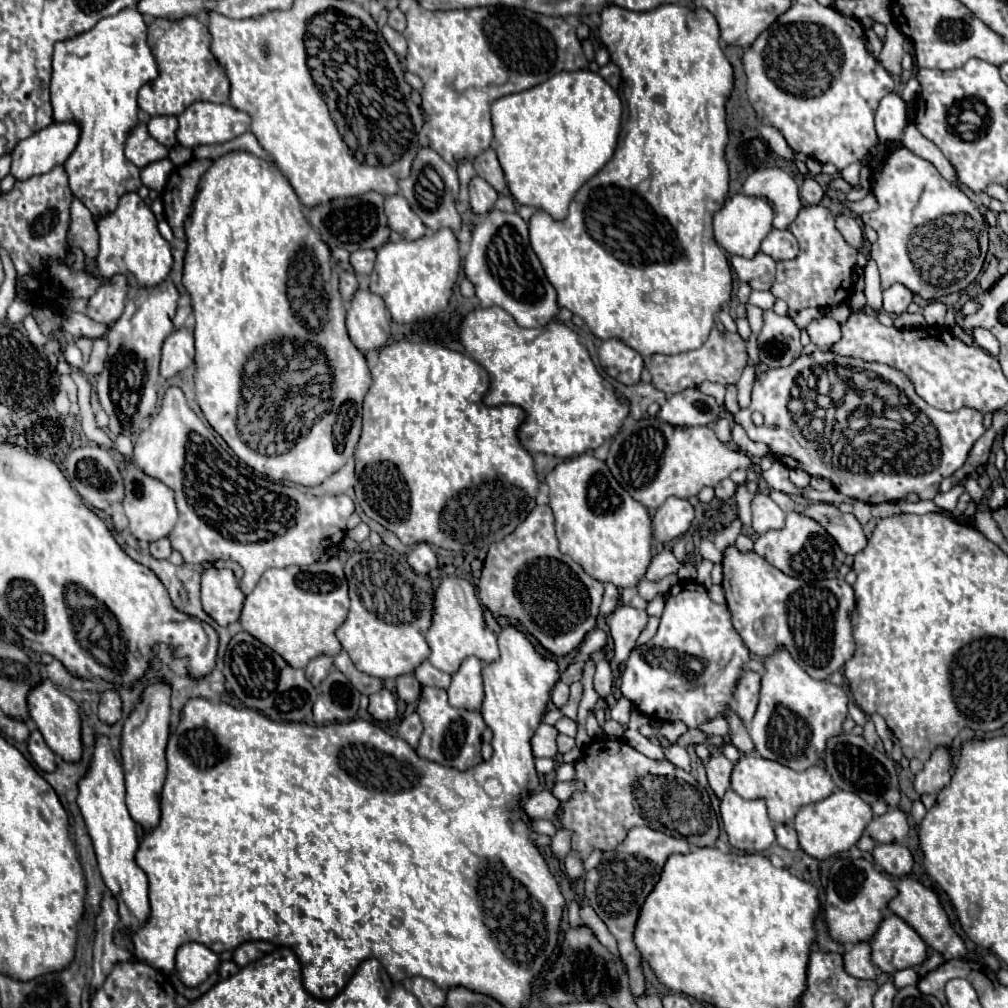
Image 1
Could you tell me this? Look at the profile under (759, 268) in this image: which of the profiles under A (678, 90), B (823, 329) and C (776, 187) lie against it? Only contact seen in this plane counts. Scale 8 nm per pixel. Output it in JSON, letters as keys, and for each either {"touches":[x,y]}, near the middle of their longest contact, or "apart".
{"A":{"touches":[731,267]},"B":"apart","C":"apart"}

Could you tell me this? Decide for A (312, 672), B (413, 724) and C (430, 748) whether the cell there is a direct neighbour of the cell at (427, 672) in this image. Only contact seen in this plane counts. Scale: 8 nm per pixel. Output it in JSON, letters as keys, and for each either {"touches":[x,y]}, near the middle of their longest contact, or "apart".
{"A":"apart","B":"apart","C":{"touches":[435,687]}}

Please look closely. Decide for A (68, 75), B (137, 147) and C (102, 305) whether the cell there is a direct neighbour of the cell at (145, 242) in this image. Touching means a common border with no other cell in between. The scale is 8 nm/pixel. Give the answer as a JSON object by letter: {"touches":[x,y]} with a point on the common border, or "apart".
{"A":{"touches":[117,204]},"B":"apart","C":{"touches":[122,276]}}

